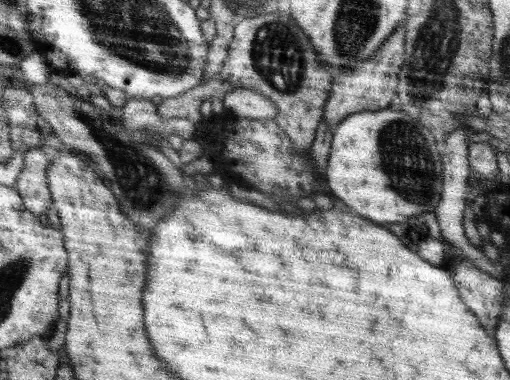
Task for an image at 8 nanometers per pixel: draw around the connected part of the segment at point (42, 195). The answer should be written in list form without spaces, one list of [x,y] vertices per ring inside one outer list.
[[[30,149],[24,155],[23,169],[17,177],[16,190],[29,213],[41,216],[53,206],[46,170],[55,153],[45,149]]]

